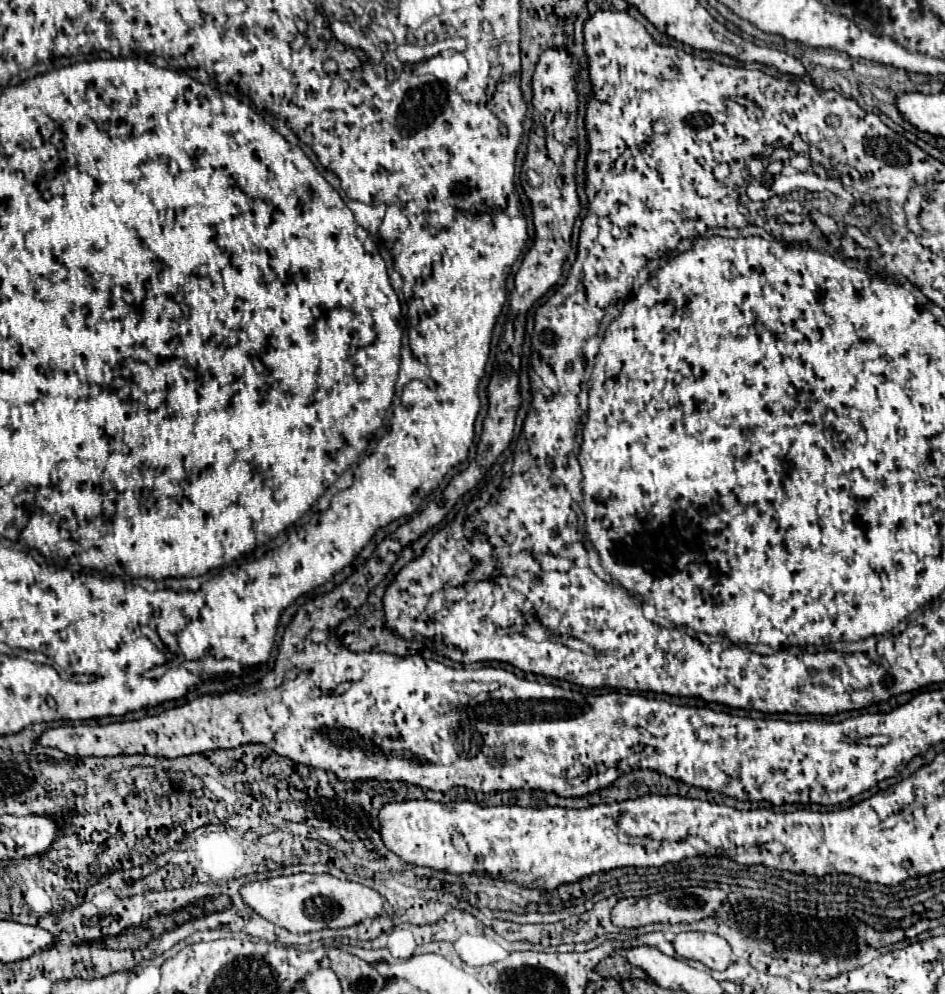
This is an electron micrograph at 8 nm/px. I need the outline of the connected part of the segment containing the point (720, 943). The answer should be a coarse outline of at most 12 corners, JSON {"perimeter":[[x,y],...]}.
{"perimeter":[[679,933],[679,957],[725,971],[733,961],[729,943],[715,933]]}

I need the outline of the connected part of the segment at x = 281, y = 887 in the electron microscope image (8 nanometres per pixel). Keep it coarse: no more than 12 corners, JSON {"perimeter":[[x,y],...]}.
{"perimeter":[[329,873],[239,889],[291,933],[341,929],[383,911],[383,897]]}

